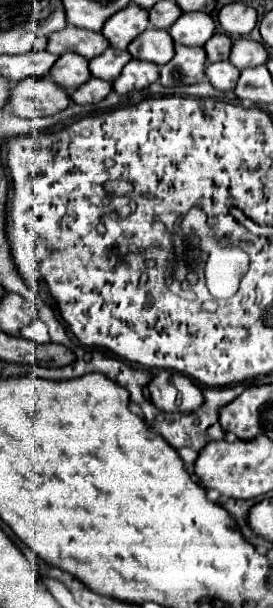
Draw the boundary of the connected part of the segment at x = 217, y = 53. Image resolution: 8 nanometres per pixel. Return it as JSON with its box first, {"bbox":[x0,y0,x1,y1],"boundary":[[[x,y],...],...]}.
{"bbox":[204,34,232,62],"boundary":[[[214,34],[208,44],[204,44],[204,50],[208,54],[208,62],[220,62],[228,60],[230,50],[232,50],[232,40],[226,34]]]}

